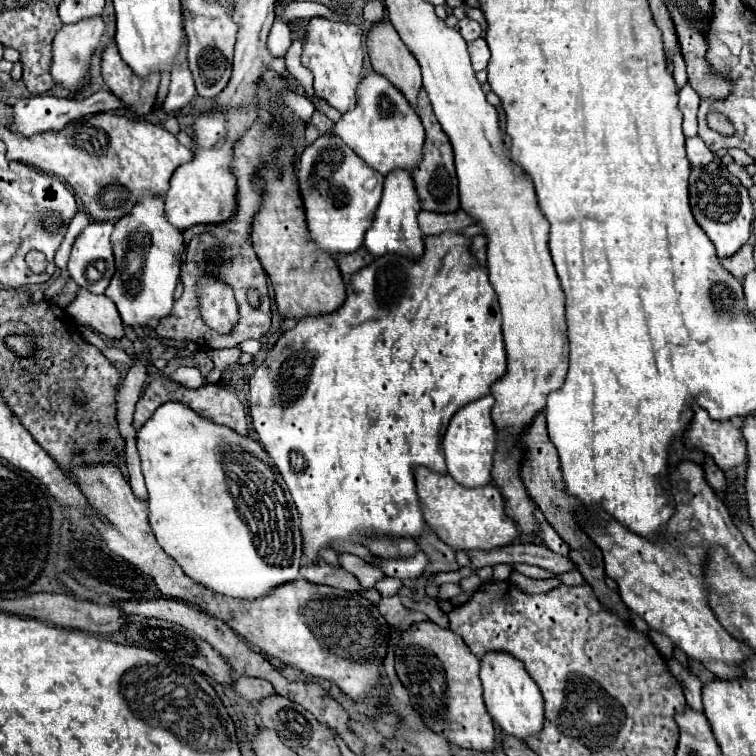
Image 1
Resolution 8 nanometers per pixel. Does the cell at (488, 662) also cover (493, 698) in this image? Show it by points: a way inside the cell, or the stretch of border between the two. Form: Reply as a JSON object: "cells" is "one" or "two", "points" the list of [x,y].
{"cells":"one","points":[[489,679],[497,695]]}

